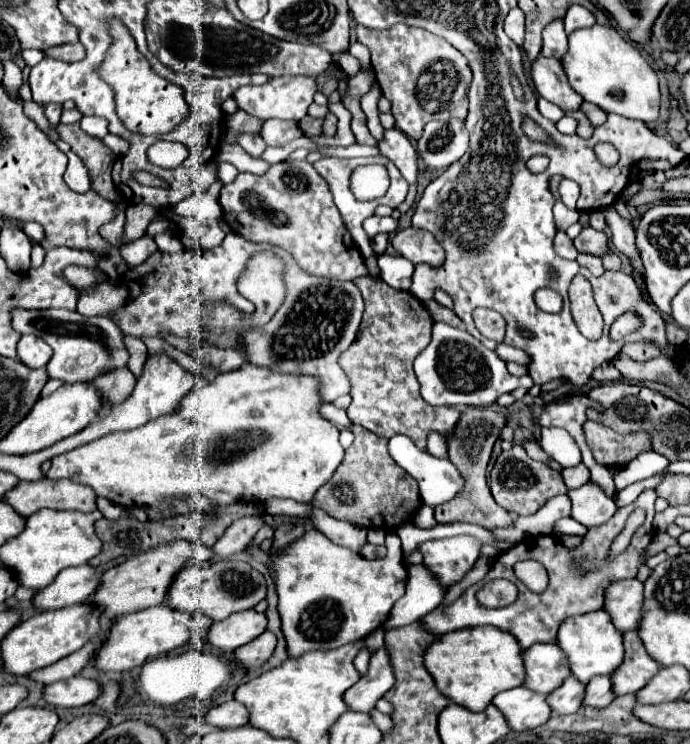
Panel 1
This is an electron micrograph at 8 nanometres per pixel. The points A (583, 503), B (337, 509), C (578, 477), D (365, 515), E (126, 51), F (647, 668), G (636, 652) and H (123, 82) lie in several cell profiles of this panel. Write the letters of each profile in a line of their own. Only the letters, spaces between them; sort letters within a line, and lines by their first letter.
A
B D
C
E H
F G

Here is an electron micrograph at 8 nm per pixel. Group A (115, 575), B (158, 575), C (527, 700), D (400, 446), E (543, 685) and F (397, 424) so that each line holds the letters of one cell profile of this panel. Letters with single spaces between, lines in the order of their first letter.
A B
C
D
E
F

